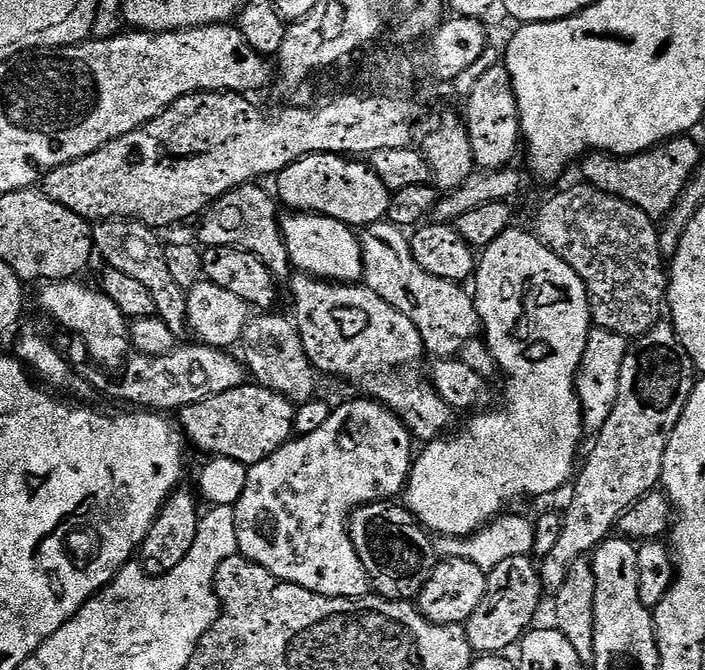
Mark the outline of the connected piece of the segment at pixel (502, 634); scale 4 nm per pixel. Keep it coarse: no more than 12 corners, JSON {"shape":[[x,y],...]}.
{"shape":[[507,559],[464,629],[473,653],[515,649],[545,599],[537,561]]}

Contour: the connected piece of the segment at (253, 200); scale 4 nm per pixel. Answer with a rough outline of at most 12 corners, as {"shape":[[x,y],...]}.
{"shape":[[249,182],[199,221],[205,249],[241,248],[276,281],[294,269],[269,189]]}

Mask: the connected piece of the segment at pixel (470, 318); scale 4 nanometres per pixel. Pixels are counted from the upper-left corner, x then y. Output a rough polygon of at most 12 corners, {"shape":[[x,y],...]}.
{"shape":[[369,224],[363,283],[402,310],[432,358],[481,335],[476,302],[426,274],[405,229]]}

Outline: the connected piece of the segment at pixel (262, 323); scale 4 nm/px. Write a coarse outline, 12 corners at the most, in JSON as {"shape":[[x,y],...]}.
{"shape":[[266,314],[244,329],[244,364],[260,387],[299,406],[317,373],[295,323]]}

